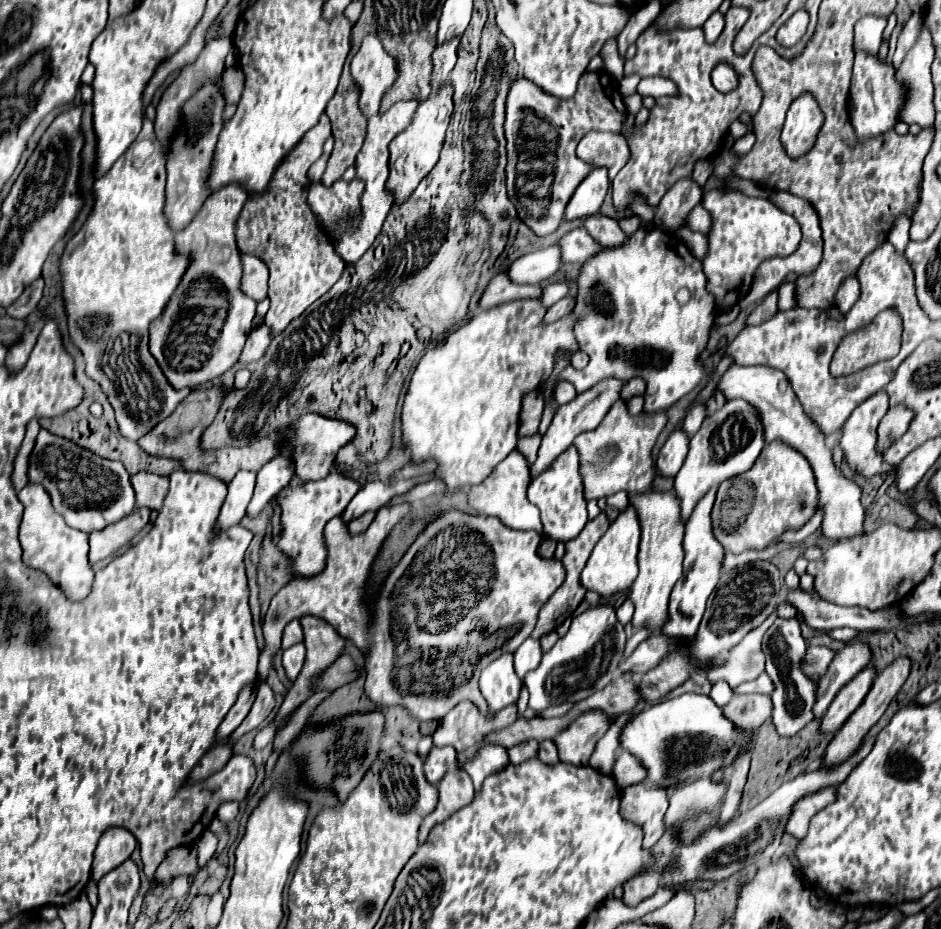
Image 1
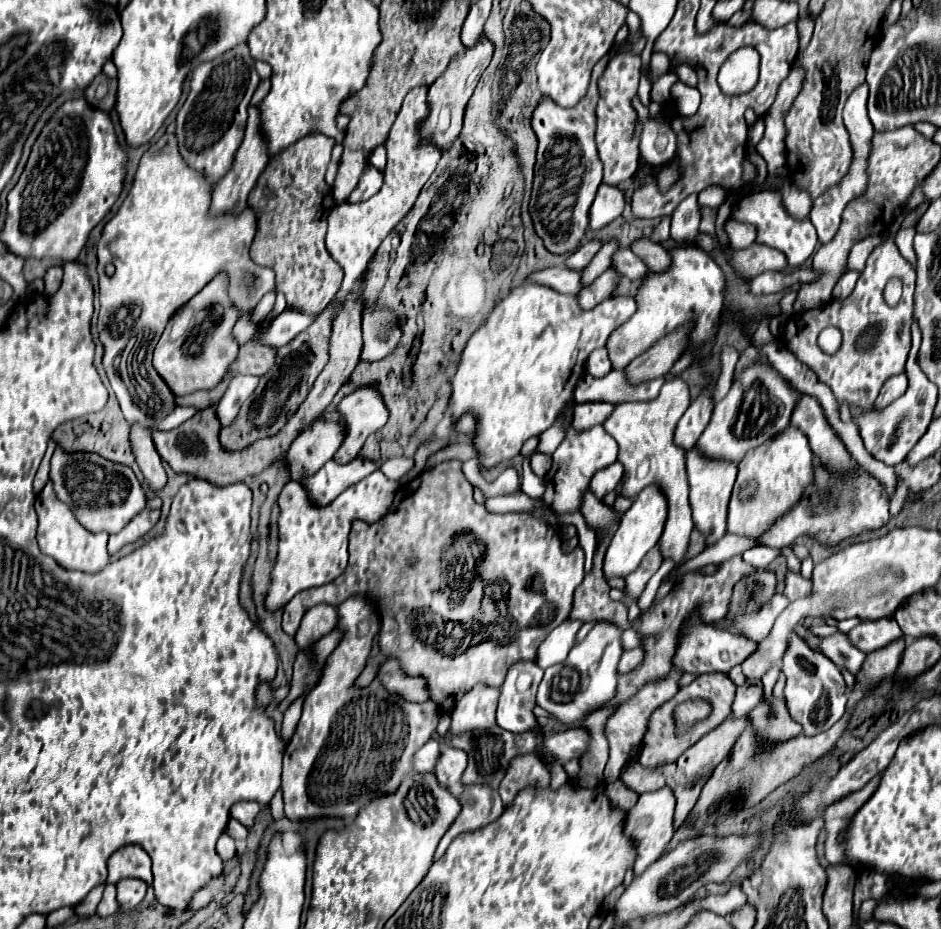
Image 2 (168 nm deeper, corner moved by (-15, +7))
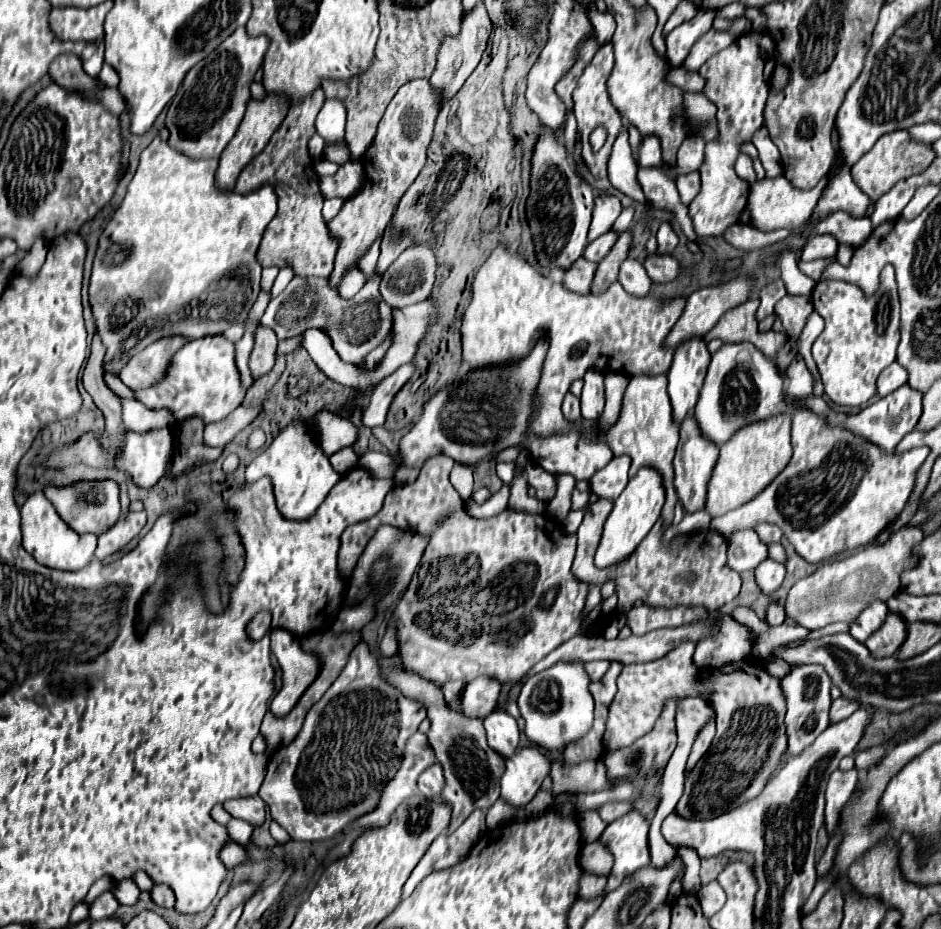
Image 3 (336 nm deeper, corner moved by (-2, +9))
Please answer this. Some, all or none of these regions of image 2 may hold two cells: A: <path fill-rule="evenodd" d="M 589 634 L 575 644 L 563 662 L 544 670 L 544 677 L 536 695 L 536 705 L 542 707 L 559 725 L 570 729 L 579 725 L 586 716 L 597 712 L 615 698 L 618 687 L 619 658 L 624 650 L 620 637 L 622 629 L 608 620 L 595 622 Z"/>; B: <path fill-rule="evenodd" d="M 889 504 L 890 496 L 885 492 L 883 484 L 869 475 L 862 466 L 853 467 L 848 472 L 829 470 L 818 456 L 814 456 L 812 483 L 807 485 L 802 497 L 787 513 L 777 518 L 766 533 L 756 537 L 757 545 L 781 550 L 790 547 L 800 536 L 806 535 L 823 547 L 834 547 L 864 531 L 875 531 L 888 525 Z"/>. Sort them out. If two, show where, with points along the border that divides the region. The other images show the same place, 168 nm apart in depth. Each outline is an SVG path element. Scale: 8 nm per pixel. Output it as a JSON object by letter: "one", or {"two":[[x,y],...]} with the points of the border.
{"A":"one","B":"one"}

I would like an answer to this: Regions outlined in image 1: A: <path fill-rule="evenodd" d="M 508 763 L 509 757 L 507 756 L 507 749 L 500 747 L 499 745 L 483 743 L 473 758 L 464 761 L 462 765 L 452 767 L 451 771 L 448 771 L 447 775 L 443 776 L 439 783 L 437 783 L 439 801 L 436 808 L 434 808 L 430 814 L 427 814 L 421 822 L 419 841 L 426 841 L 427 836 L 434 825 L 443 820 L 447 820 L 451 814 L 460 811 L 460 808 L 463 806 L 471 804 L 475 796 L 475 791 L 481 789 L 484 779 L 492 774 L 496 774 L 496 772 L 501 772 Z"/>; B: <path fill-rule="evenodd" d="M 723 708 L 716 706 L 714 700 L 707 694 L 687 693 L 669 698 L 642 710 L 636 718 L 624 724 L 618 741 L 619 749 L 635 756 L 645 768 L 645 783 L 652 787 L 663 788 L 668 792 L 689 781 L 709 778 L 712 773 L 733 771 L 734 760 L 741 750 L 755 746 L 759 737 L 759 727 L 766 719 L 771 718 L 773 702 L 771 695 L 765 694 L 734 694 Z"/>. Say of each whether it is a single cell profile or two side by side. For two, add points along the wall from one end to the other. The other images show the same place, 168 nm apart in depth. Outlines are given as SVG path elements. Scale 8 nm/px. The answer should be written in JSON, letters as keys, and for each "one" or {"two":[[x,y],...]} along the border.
{"A":{"two":[[457,766],[469,775],[475,790]]},"B":{"two":[[722,708],[723,713],[737,726],[747,730],[758,729]]}}

